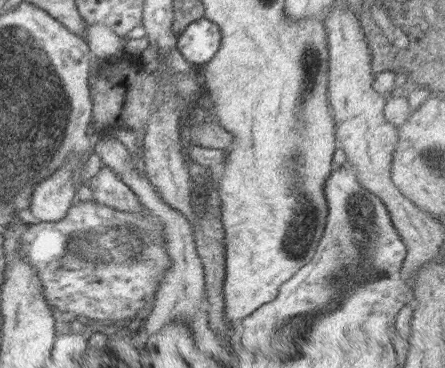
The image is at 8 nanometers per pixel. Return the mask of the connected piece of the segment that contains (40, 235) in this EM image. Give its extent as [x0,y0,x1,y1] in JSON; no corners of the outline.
[20,200,172,323]

